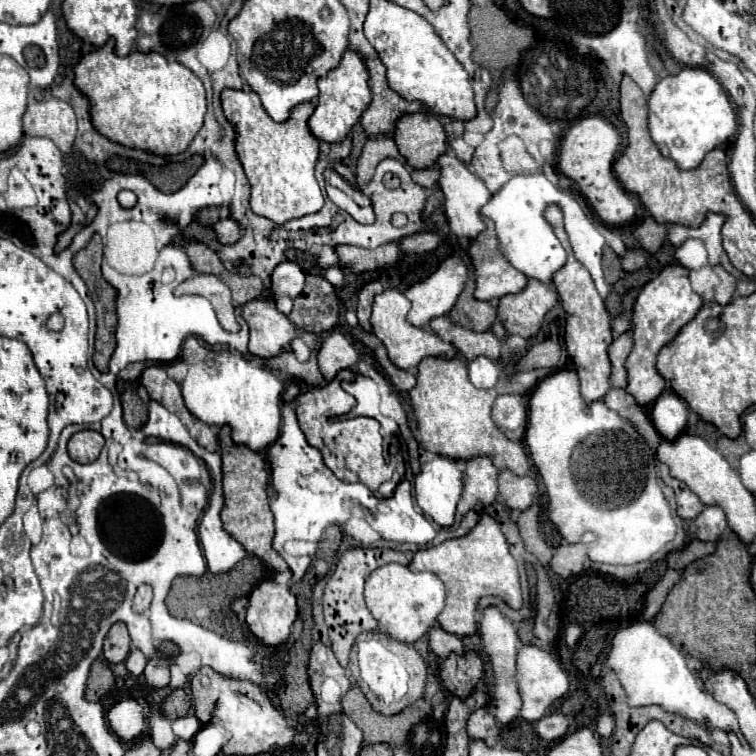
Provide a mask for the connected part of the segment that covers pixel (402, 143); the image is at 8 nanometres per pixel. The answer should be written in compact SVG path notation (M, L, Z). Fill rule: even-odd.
M429 111L401 115L395 123L395 143L399 153L415 169L437 165L437 157L447 151L447 135L439 121Z

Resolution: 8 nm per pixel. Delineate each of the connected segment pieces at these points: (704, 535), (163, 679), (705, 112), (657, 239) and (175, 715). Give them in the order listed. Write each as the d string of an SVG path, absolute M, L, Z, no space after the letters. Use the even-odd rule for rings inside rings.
M709 505L695 519L695 527L697 527L697 539L717 541L727 531L727 517L721 507Z
M159 657L149 659L143 675L149 687L167 687L169 683L169 667Z
M685 67L685 69L681 69L679 75L665 77L655 85L655 89L649 97L649 131L651 131L655 145L669 159L673 159L677 163L677 167L695 169L711 149L715 149L717 145L725 143L729 137L735 135L737 117L731 107L727 91L721 87L721 83L709 71L699 69L699 67Z
M645 217L643 223L633 231L633 235L647 253L655 253L667 235L667 227L657 223L653 217Z
M183 689L173 691L173 693L167 695L165 701L163 701L163 713L165 713L165 717L169 717L171 721L173 721L173 719L179 719L179 717L185 717L185 715L189 713L189 709L191 709L191 699L189 699L189 695L187 695Z

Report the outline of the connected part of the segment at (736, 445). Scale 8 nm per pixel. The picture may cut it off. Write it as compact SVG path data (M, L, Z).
M739 435L737 439L729 439L729 437L721 437L717 441L717 451L721 451L721 455L725 455L725 459L729 459L729 465L733 469L739 467L739 459L741 455L745 455L751 447L745 443L745 437Z

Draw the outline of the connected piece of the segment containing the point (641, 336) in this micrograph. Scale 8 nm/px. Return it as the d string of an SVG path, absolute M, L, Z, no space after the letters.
M679 265L665 267L637 295L637 301L633 305L633 319L631 319L631 323L633 323L633 331L631 331L633 349L625 361L625 369L627 369L625 391L635 397L637 405L647 407L665 391L665 379L655 369L657 353L663 345L667 345L679 333L679 329L683 325L687 325L697 315L701 305L703 305L703 299L691 289L689 271Z

